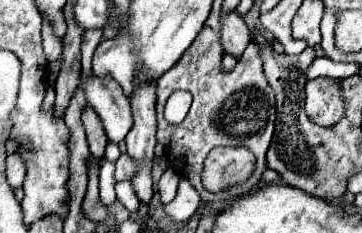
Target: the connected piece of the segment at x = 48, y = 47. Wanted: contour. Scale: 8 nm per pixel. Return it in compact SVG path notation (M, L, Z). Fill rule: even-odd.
M44 19L44 25L42 25L42 39L44 39L44 53L46 53L46 59L52 63L52 61L58 61L60 55L62 55L62 43L60 39L52 33L52 25L46 23Z

